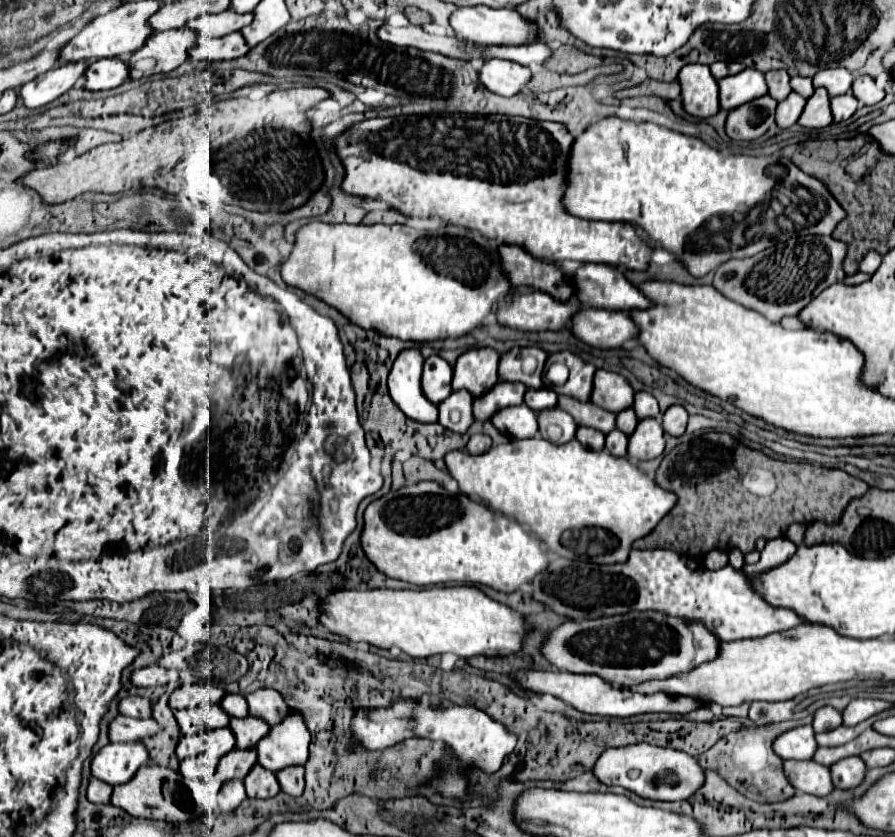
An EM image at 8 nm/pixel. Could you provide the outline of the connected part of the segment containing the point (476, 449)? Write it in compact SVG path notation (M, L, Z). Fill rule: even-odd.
M474 434L470 438L470 442L468 442L468 452L474 454L474 456L478 456L478 454L484 454L490 446L492 446L490 436L486 436L486 434Z

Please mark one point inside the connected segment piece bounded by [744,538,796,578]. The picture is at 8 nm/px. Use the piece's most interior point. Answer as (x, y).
(777, 551)

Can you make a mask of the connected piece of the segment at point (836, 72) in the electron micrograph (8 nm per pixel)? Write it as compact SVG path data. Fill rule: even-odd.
M826 68L826 70L820 70L812 80L816 88L824 86L830 96L840 96L850 92L854 76L846 68Z

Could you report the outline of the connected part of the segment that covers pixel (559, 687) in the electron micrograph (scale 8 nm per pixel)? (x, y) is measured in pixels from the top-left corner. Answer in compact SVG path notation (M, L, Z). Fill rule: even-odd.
M526 670L526 672L518 672L518 674L526 674L528 680L524 684L524 688L538 692L538 694L552 694L560 700L564 700L566 704L574 706L580 712L586 714L598 714L598 716L618 716L618 718L628 718L634 714L644 714L644 712L670 712L670 714L688 714L696 708L706 706L706 702L692 698L692 696L676 696L672 698L672 694L636 694L632 690L626 688L616 688L610 682L606 682L604 678L596 676L596 674L570 674L570 672L536 672L536 670Z

